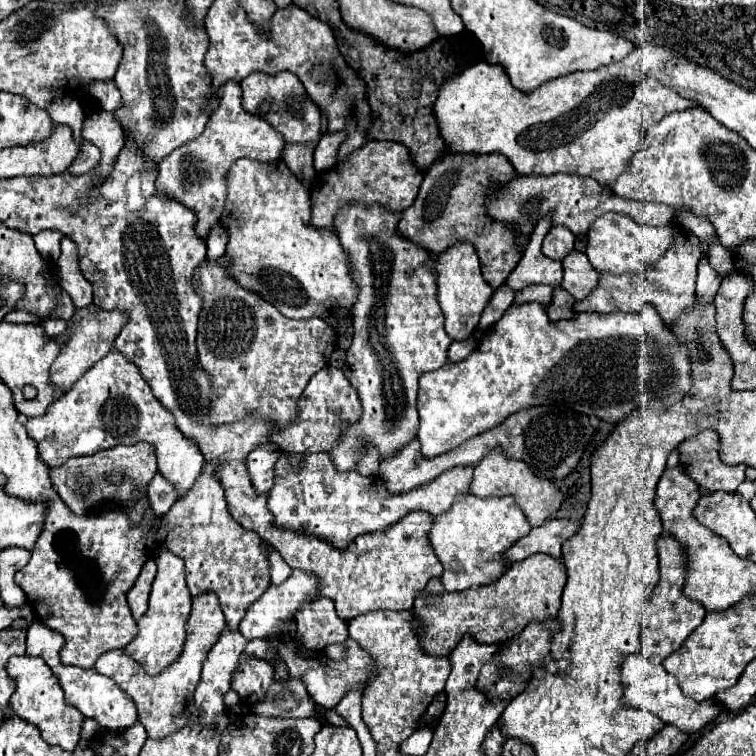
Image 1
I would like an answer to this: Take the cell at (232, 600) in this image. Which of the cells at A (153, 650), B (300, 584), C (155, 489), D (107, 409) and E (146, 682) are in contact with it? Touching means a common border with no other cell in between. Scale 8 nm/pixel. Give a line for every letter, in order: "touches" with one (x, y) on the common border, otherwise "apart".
A: touches (184, 566)
B: touches (251, 603)
C: touches (170, 506)
D: touches (195, 481)
E: touches (218, 603)

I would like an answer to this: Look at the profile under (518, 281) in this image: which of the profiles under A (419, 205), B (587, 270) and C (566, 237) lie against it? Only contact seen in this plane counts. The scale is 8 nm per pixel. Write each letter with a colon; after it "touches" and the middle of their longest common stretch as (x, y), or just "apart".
A: touches (513, 269)
B: touches (562, 273)
C: touches (543, 252)

